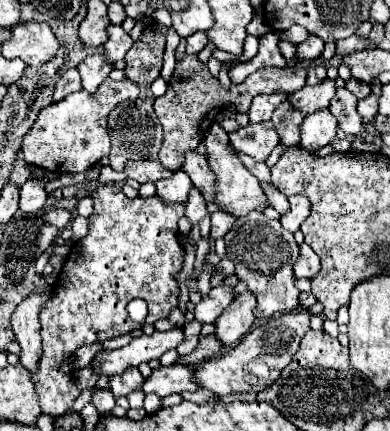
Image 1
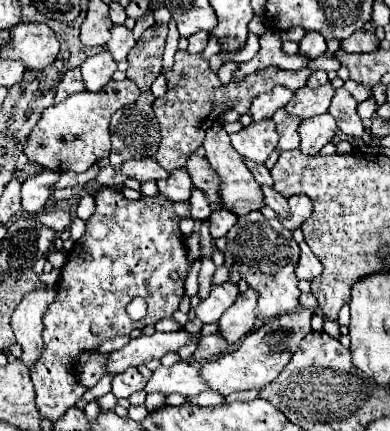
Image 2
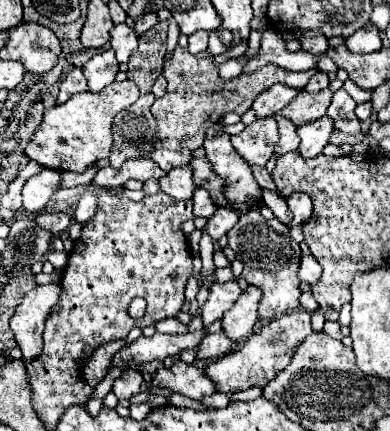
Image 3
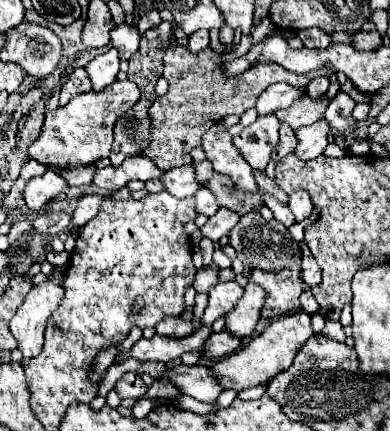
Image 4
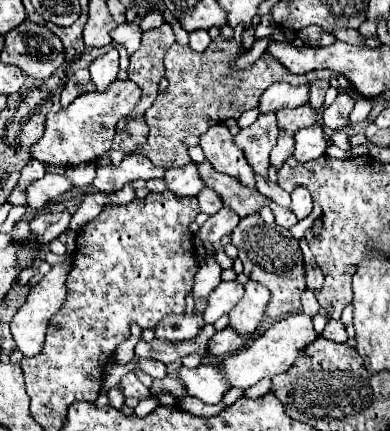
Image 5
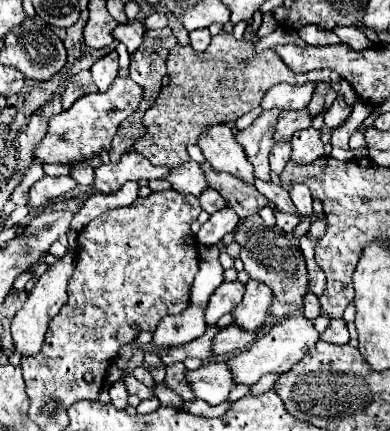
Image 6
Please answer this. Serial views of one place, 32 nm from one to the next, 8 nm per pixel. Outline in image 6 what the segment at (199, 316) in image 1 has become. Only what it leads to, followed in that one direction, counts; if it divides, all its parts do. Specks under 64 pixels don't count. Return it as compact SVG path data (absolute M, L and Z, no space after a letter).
M222 282L216 292L210 296L206 306L206 324L214 326L222 314L232 312L232 308L242 300L244 296L244 284L236 282Z

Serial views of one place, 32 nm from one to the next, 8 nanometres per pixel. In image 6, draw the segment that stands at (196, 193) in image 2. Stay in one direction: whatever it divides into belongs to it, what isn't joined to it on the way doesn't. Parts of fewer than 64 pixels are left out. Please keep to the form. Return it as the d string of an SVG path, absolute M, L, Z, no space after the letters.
M206 188L202 194L200 194L200 206L202 210L206 210L208 214L214 214L218 212L220 208L224 208L224 200L220 200L220 194L218 192L212 192L212 188Z

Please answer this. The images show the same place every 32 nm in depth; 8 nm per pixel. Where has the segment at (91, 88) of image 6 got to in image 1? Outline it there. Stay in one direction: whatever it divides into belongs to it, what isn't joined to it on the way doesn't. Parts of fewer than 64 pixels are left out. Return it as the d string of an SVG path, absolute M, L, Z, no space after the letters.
M70 68L70 70L66 70L66 72L60 76L60 80L54 84L52 100L58 102L58 100L62 100L64 96L68 96L68 94L72 94L72 92L78 92L78 90L82 90L80 74L76 72L76 68Z

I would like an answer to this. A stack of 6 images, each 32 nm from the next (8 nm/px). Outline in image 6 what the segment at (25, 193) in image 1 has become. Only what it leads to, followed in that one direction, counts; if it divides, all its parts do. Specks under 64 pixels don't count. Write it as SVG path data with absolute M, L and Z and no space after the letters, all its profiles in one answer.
M44 176L42 180L38 180L30 188L28 204L32 208L38 208L44 202L48 202L52 198L58 198L58 196L62 196L68 190L74 190L74 188L76 188L76 182L70 176Z

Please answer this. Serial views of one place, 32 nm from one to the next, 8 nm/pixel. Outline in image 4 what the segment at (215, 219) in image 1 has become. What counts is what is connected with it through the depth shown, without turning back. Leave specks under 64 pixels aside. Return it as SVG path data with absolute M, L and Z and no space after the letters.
M220 208L202 228L202 236L208 236L212 242L218 242L222 236L228 236L228 232L238 224L240 216L228 208Z

